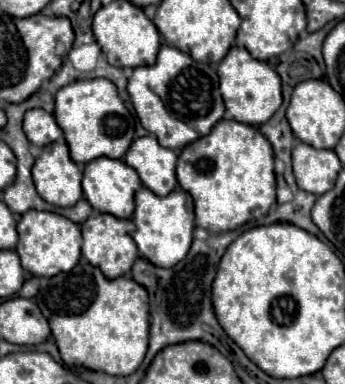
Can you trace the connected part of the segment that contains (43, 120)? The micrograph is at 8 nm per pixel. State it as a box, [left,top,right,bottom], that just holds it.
[22,109,62,147]

